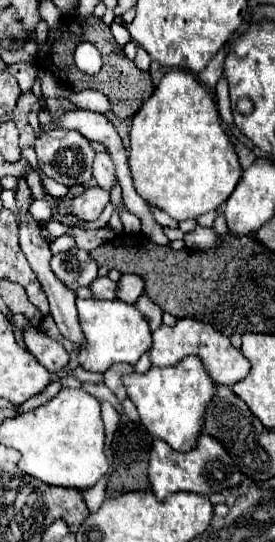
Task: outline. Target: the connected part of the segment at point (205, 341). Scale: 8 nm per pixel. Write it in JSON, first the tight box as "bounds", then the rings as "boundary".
{"bounds":[152,318,250,386],"boundary":[[[180,318],[176,322],[176,326],[160,326],[156,332],[152,332],[152,364],[154,366],[172,366],[176,362],[180,362],[180,358],[188,356],[188,354],[196,354],[200,356],[200,360],[204,360],[204,368],[208,370],[210,380],[214,380],[216,384],[226,384],[232,386],[240,380],[244,380],[250,372],[250,362],[244,358],[244,354],[240,350],[236,350],[230,344],[230,338],[224,336],[222,332],[218,332],[216,328],[212,328],[206,322],[194,320],[194,318]]]}

